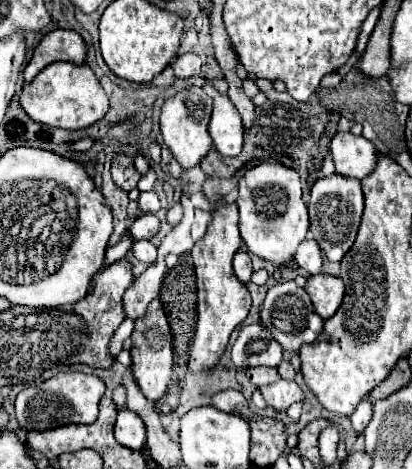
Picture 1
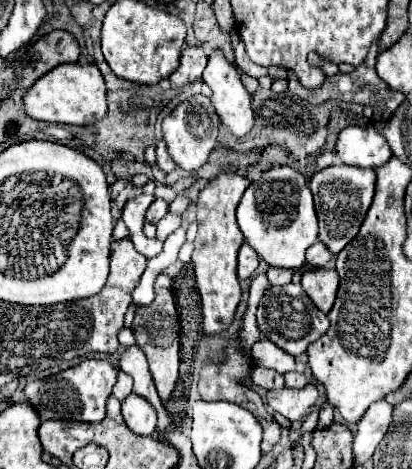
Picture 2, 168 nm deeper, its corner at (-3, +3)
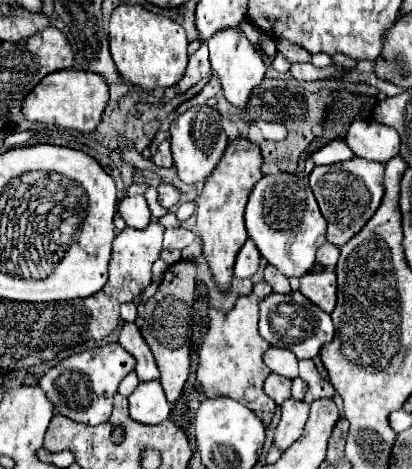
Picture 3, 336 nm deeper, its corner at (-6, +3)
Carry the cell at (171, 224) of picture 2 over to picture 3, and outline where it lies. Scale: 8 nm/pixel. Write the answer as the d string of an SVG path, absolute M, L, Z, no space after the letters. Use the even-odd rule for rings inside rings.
M166 228L164 232L164 248L174 248L174 250L182 250L184 246L192 244L196 236L190 230L184 228Z

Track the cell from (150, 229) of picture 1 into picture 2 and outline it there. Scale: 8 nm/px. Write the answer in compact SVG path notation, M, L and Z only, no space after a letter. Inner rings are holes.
M155 198L153 204L147 208L147 222L157 224L167 214L167 202L163 198Z

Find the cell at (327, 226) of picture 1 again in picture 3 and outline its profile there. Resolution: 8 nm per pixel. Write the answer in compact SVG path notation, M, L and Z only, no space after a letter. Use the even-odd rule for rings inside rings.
M352 158L330 166L316 166L312 170L310 188L318 200L322 216L328 222L326 240L330 244L344 246L372 218L384 196L382 178L384 178L384 164L372 164L360 158Z

